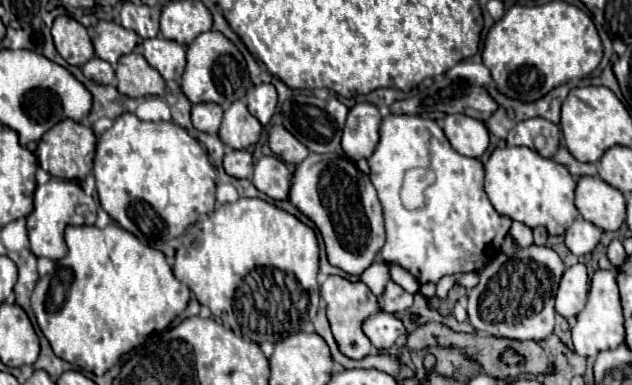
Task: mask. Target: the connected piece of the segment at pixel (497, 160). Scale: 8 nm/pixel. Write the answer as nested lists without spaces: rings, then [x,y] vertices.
[[[503,147],[491,153],[485,163],[485,193],[497,213],[521,221],[531,229],[543,225],[549,235],[565,233],[579,215],[573,203],[575,179],[571,173],[553,159],[543,159],[529,147]]]

